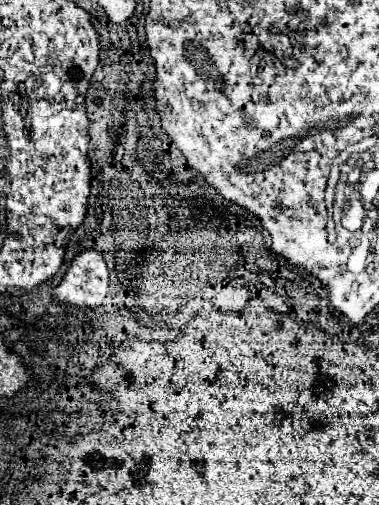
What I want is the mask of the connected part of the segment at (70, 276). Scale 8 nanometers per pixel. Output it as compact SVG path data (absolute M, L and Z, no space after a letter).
M94 249L82 251L66 271L62 283L54 289L54 299L80 309L100 305L108 295L110 279L102 255Z

